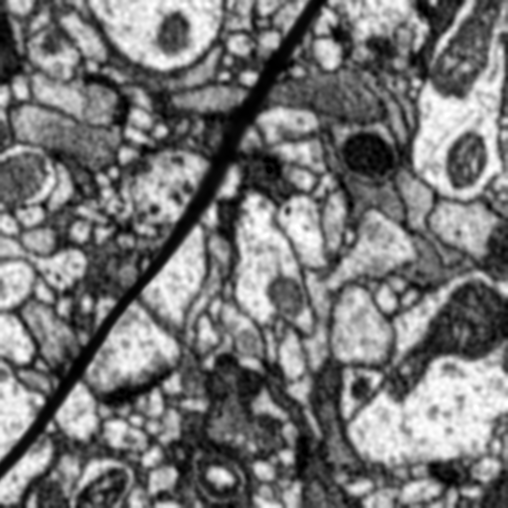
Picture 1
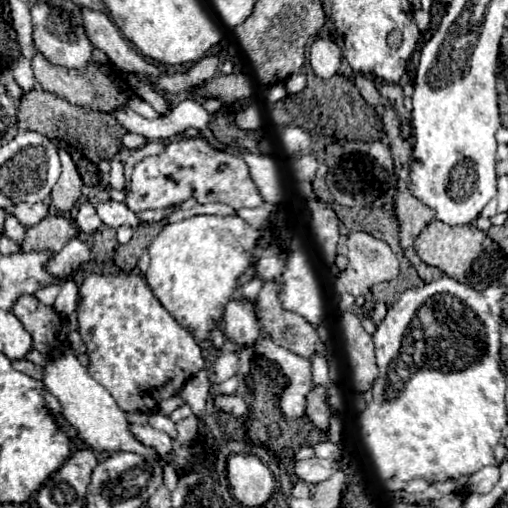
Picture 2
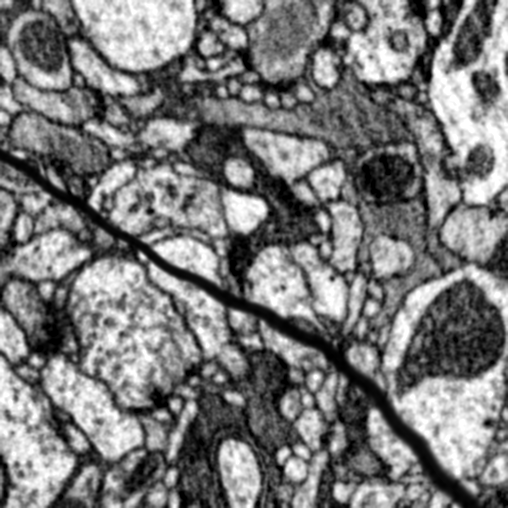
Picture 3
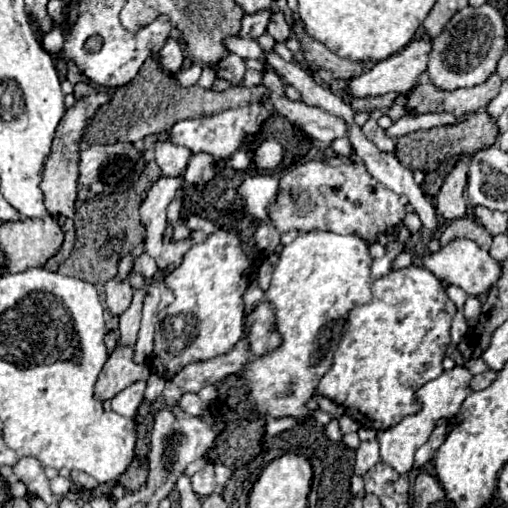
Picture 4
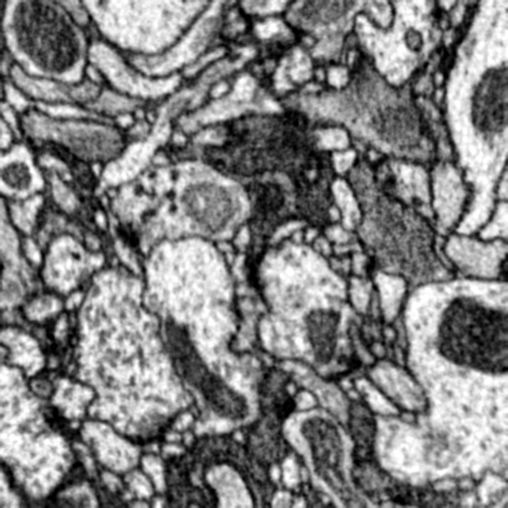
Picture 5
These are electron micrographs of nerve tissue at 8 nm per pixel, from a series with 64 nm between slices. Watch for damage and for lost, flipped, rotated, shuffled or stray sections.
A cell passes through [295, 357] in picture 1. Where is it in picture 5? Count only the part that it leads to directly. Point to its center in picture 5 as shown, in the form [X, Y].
[304, 400]

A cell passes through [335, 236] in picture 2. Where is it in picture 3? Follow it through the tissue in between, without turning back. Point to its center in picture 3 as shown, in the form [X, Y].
[348, 233]

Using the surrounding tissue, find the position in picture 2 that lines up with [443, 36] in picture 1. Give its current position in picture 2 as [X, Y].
[431, 42]

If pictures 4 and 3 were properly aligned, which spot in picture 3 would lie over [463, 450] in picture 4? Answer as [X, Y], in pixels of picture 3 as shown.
[45, 454]

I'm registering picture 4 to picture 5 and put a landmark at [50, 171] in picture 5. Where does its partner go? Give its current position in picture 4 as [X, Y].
[462, 183]

